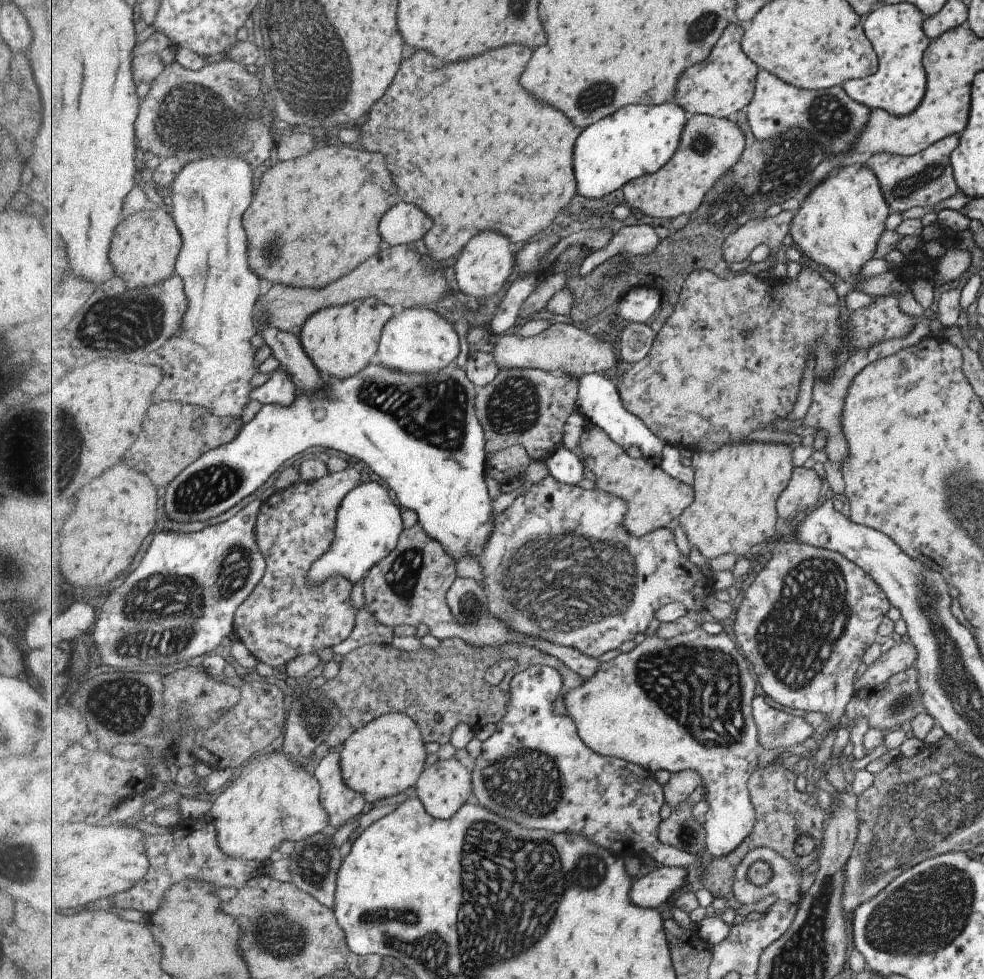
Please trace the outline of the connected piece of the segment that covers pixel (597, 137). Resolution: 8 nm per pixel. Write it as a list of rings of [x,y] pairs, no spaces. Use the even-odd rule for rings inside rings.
[[[668,102],[658,106],[626,106],[604,118],[600,122],[590,125],[578,140],[578,154],[576,154],[576,174],[579,193],[588,198],[604,198],[610,192],[624,188],[629,182],[637,178],[661,171],[677,153],[681,140],[688,125],[690,114],[677,102]]]

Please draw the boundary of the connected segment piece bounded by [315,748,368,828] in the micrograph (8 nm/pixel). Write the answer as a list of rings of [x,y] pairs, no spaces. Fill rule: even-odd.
[[[340,748],[326,749],[317,762],[315,775],[321,782],[321,799],[331,816],[331,827],[342,828],[356,821],[368,806],[366,795],[346,782]]]

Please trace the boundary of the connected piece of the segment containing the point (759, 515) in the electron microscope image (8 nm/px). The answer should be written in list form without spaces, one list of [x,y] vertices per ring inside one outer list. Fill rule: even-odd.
[[[742,441],[724,445],[717,451],[699,450],[692,460],[697,474],[696,500],[679,518],[692,546],[706,558],[728,552],[749,558],[756,544],[775,538],[779,501],[797,470],[792,446]]]

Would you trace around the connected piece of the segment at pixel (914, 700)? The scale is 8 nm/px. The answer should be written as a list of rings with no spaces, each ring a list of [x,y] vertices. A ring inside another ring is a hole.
[[[910,667],[890,677],[881,687],[864,689],[858,696],[854,696],[853,701],[846,706],[843,725],[852,726],[856,718],[863,714],[868,719],[869,727],[876,727],[885,734],[891,730],[900,729],[901,724],[906,720],[910,721],[921,712],[924,713],[925,708],[917,685],[917,670],[915,667]]]

